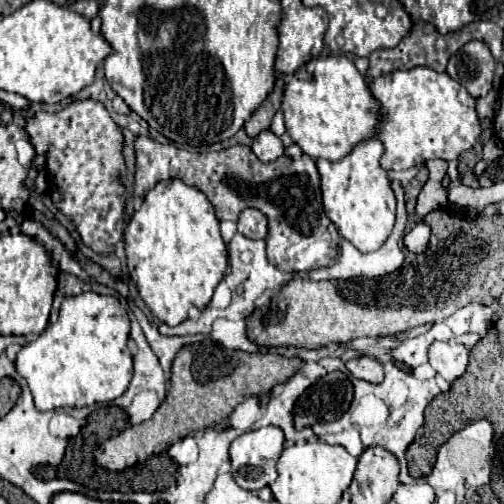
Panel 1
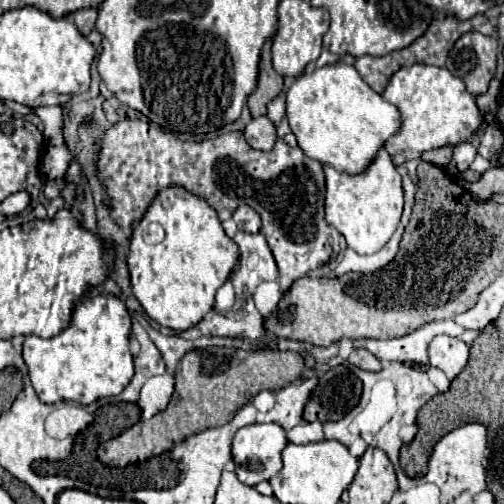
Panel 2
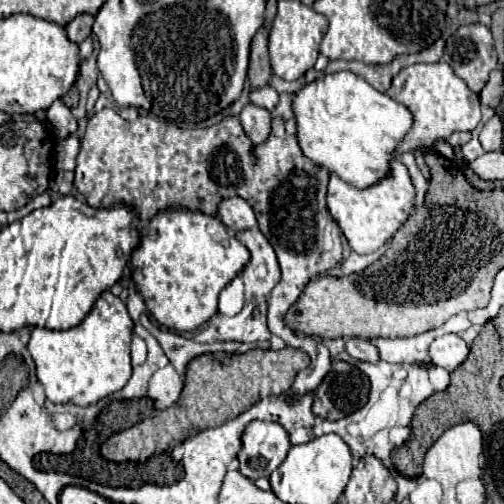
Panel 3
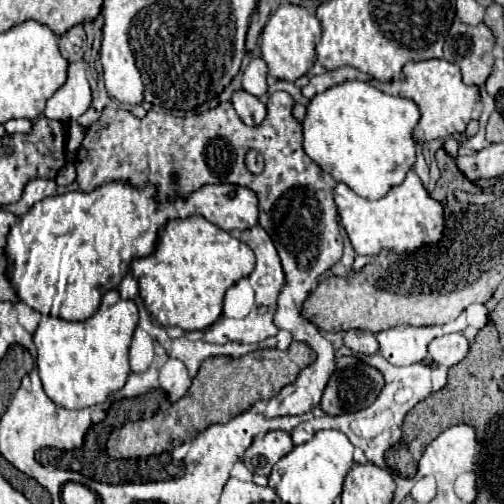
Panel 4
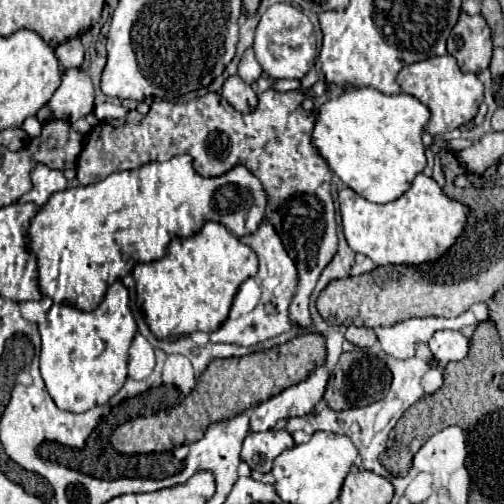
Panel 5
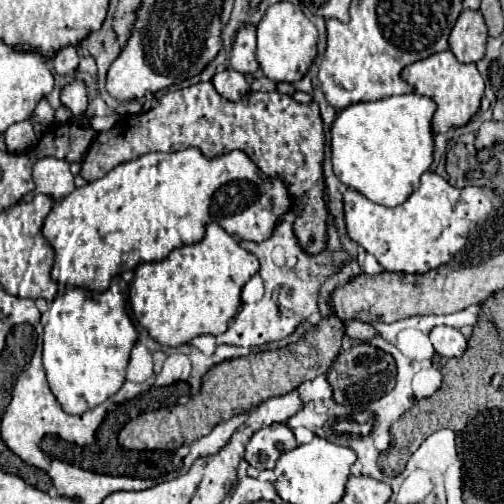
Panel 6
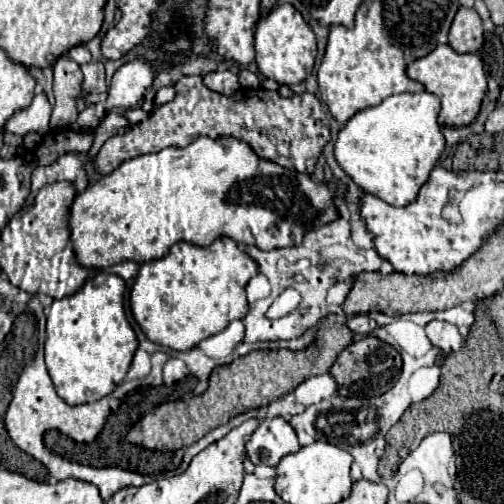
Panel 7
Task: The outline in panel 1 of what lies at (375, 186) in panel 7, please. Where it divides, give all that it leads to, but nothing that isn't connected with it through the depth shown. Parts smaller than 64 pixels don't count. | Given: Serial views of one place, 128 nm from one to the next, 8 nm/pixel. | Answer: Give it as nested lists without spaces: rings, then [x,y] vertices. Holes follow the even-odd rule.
[[[318,56],[296,70],[284,88],[282,112],[286,132],[312,158],[338,162],[358,142],[378,136],[378,126],[384,122],[382,106],[372,96],[364,76],[346,56]]]

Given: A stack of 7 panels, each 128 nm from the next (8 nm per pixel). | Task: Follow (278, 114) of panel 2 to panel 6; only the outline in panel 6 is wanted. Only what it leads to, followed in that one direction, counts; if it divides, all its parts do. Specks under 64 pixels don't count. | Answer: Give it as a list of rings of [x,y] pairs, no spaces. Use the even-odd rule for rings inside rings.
[[[246,24],[236,32],[228,66],[242,72],[242,74],[256,72],[258,62],[256,62],[254,52],[256,52],[256,26]]]

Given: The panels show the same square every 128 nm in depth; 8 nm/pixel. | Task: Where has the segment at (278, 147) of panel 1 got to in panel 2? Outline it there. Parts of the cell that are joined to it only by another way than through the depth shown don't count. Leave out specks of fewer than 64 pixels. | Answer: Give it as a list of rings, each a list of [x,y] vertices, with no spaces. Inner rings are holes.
[[[268,116],[252,118],[244,128],[244,136],[252,148],[264,150],[264,152],[272,150],[276,144],[276,128],[272,120],[268,120]]]

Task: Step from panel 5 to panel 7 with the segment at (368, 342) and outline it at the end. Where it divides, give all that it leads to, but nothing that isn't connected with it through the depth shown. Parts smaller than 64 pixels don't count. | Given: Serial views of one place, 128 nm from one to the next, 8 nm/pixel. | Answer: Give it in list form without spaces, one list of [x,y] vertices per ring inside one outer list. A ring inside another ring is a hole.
[[[358,314],[358,316],[352,316],[352,318],[348,320],[348,328],[350,328],[354,334],[364,334],[364,336],[368,336],[368,334],[372,334],[372,330],[376,328],[376,322],[374,322],[370,316],[366,316],[366,314]]]

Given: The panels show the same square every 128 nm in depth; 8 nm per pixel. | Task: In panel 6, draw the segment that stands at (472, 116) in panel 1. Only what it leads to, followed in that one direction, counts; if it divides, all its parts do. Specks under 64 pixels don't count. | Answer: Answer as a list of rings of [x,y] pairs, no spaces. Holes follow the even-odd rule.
[[[450,50],[432,54],[424,60],[418,60],[402,70],[402,78],[416,88],[418,94],[430,96],[438,104],[438,112],[434,114],[432,128],[434,132],[448,132],[454,126],[464,126],[478,112],[480,100],[484,96],[484,80],[476,68],[476,64],[462,64]]]

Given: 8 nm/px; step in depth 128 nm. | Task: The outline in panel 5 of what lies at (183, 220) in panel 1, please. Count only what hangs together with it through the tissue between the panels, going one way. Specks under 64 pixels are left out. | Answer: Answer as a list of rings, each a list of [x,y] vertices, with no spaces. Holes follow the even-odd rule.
[[[206,222],[204,228],[192,238],[174,238],[168,246],[168,254],[148,264],[136,264],[132,276],[136,280],[138,304],[144,312],[144,320],[150,332],[160,340],[176,340],[192,332],[214,332],[228,318],[232,298],[240,284],[258,272],[258,258],[252,248],[242,244],[228,228],[220,222]]]

